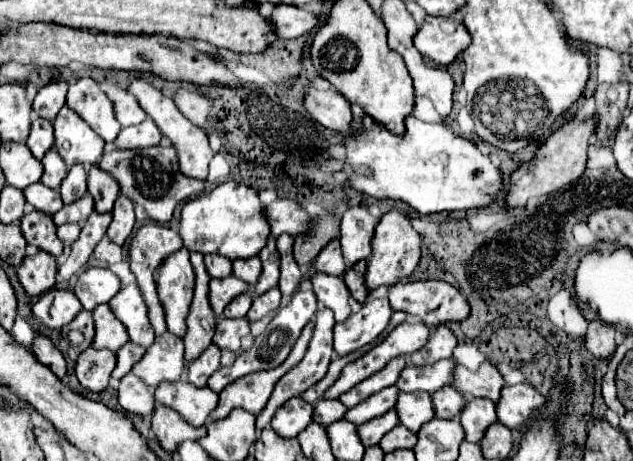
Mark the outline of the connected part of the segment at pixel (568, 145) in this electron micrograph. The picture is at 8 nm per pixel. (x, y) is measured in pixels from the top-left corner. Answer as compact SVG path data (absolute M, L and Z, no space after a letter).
M593 119L591 121L583 121L583 123L569 121L559 131L555 131L537 149L537 153L535 153L535 157L531 161L525 161L517 171L511 173L509 193L505 195L505 207L507 209L525 207L531 197L549 195L549 193L553 193L553 191L569 185L571 181L575 181L585 171L585 163L587 163L587 139L589 139L589 135L593 131L595 131L595 121Z

